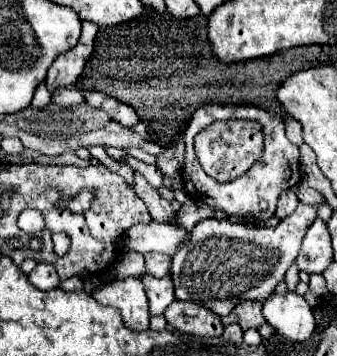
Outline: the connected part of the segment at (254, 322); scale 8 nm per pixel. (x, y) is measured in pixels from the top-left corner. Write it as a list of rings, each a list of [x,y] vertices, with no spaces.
[[[241,302],[239,306],[235,306],[235,310],[231,310],[231,314],[221,318],[223,324],[233,324],[237,322],[243,330],[249,328],[259,328],[265,318],[261,314],[261,302]]]

